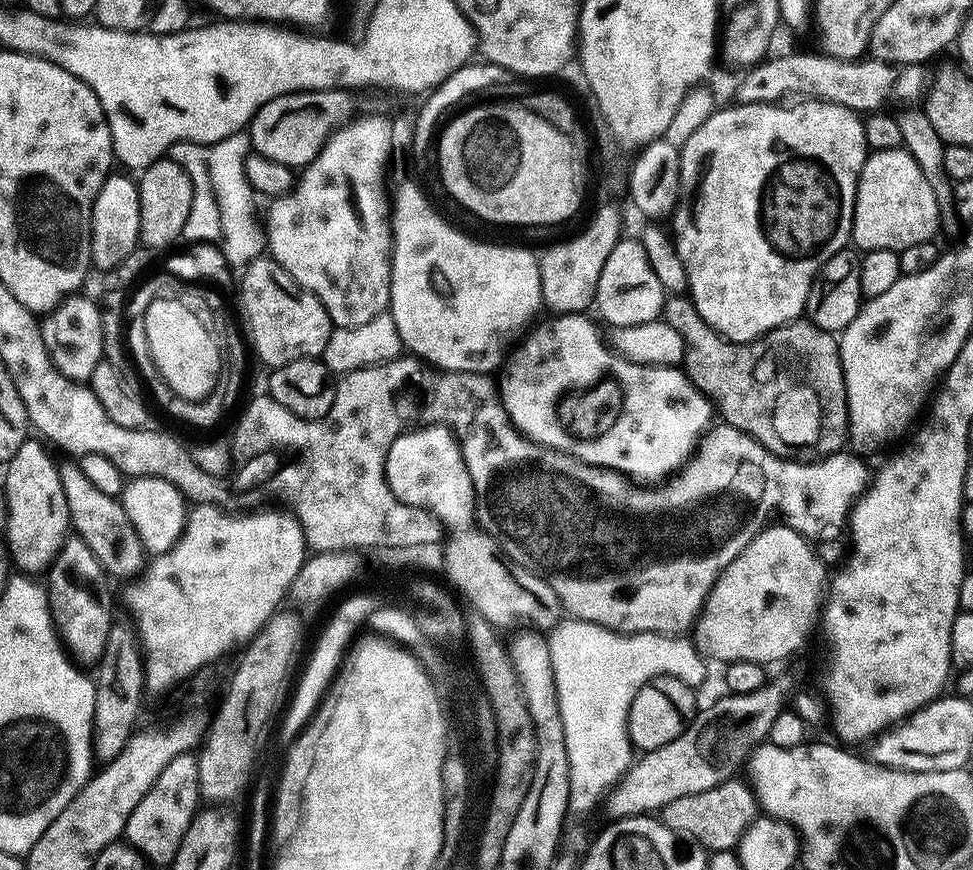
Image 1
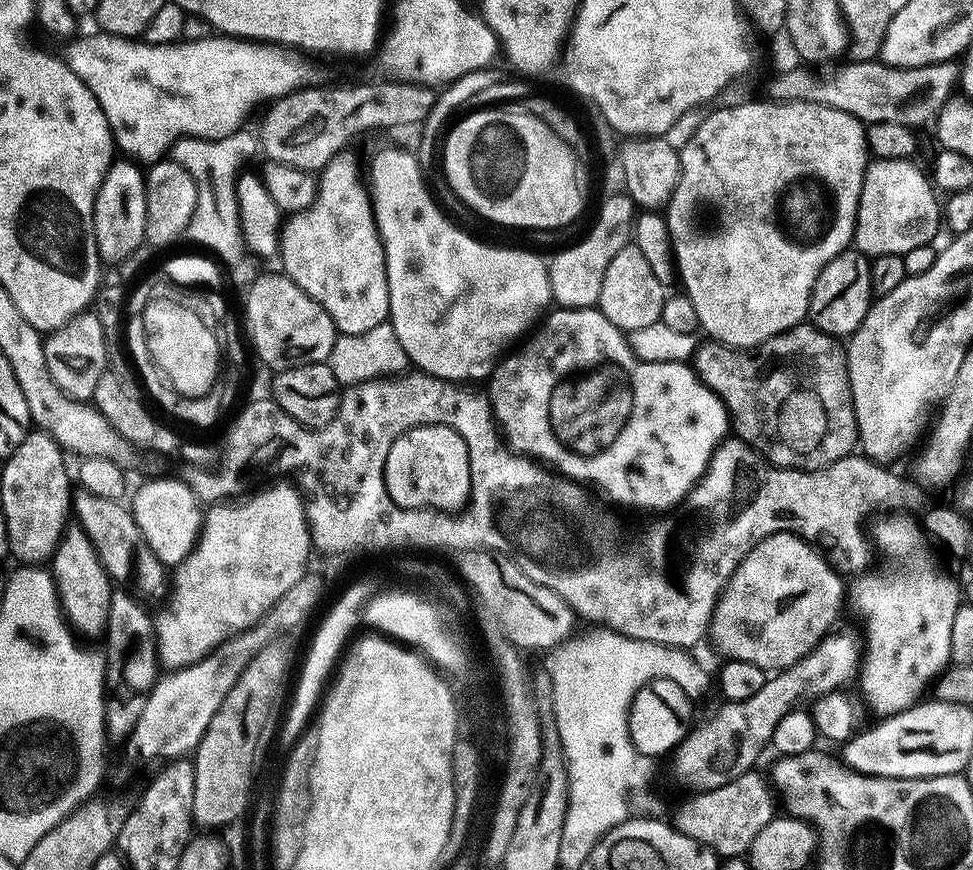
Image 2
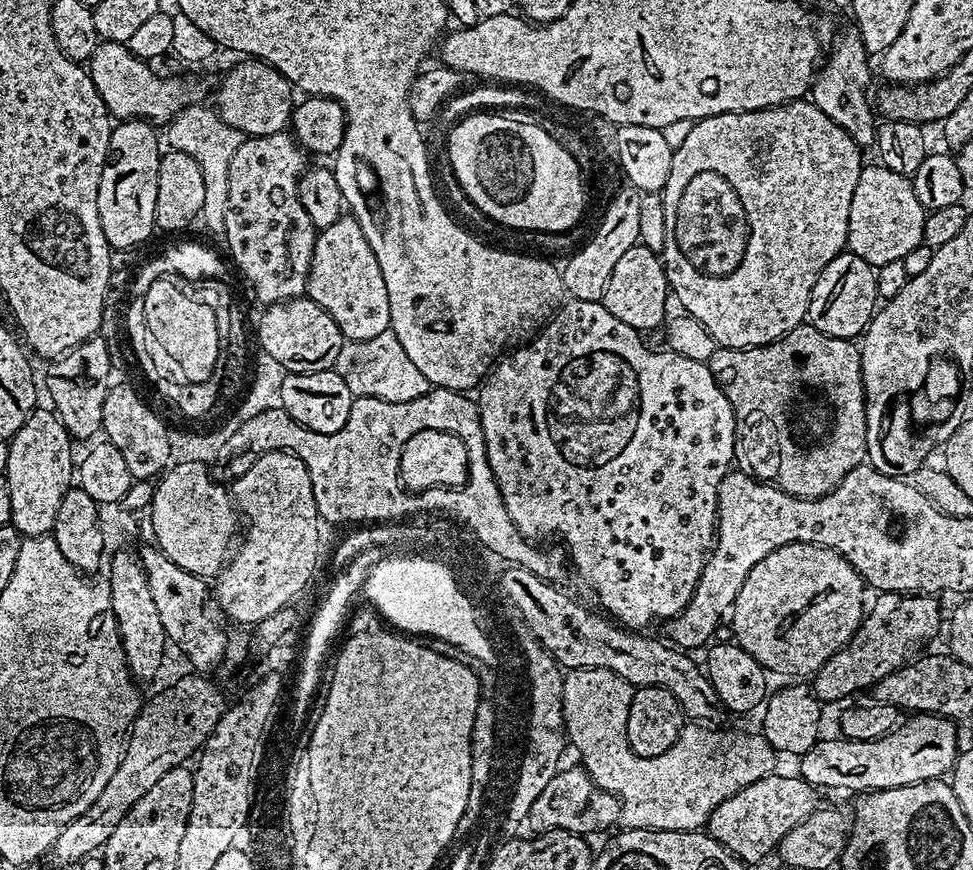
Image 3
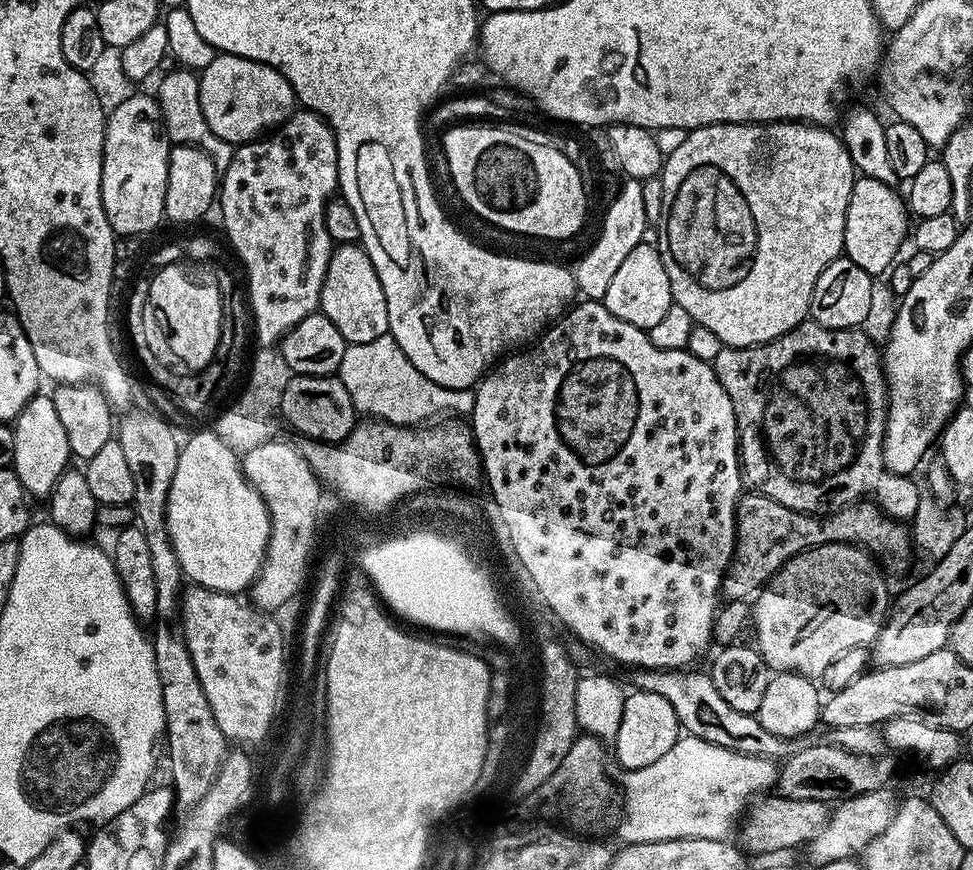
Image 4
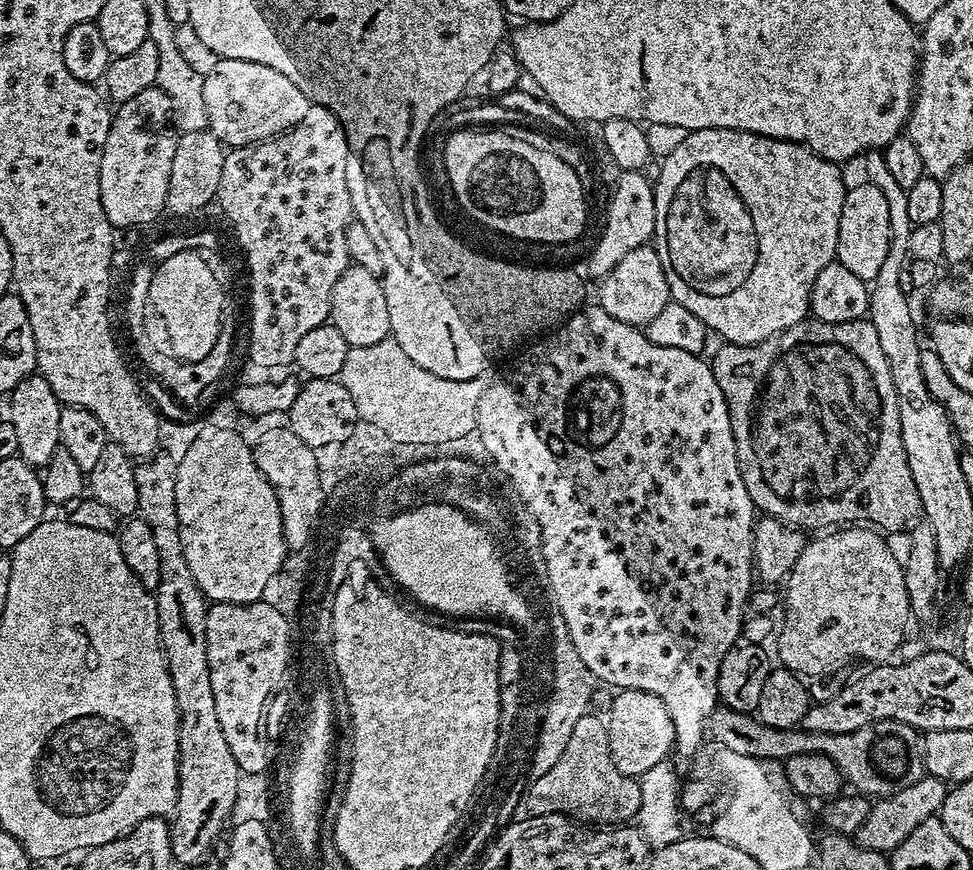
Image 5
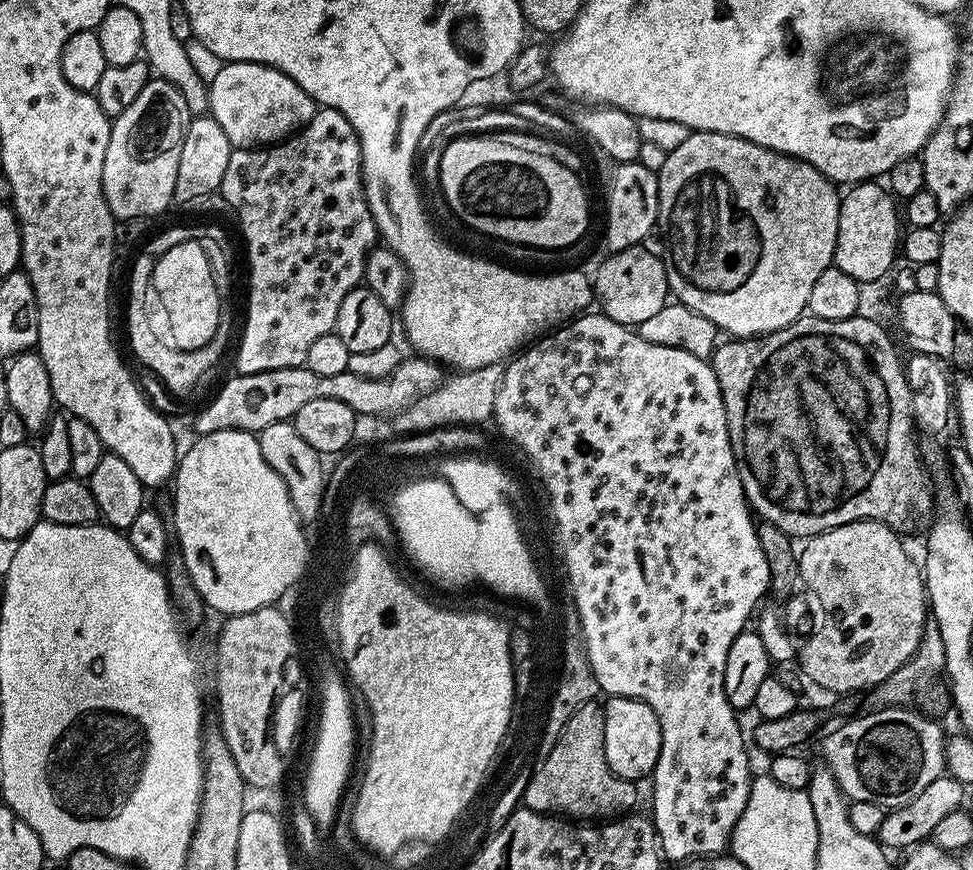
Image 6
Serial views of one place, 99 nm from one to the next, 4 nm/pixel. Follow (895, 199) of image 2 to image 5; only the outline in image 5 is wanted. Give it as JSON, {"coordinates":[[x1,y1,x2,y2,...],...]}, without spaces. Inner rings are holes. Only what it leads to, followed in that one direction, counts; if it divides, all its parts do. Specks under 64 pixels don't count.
{"coordinates":[[861,182,847,189,842,202,842,218,838,226,838,262,846,266,846,270,856,272,858,278,871,282,878,274,880,263,885,261,887,247,890,246,890,210,886,207,886,194,878,190,878,186]]}

